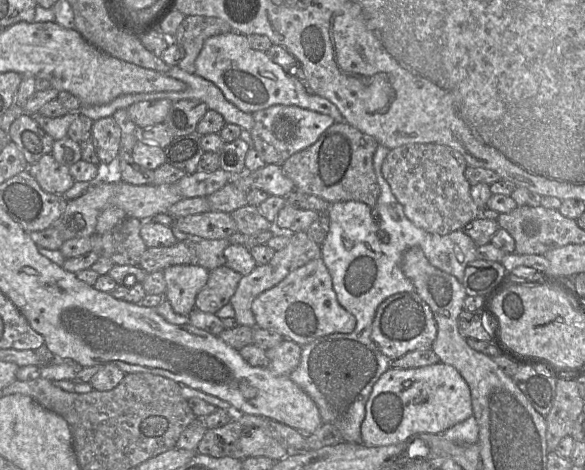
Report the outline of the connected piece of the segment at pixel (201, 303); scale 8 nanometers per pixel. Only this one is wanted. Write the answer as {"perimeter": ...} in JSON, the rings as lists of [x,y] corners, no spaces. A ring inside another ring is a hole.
{"perimeter":[[[226,265],[211,270],[206,285],[196,296],[195,309],[215,314],[230,303],[242,277]]]}

